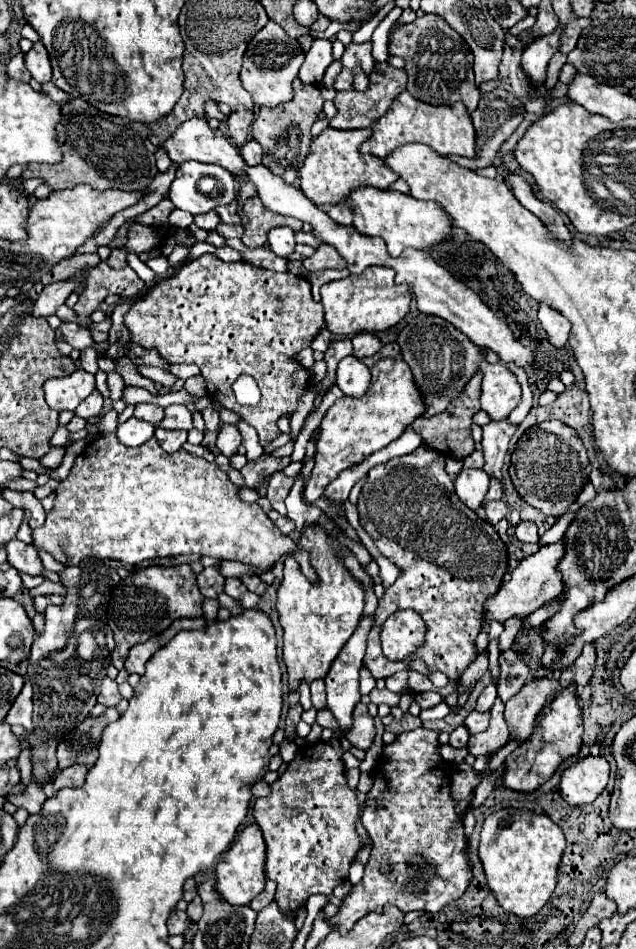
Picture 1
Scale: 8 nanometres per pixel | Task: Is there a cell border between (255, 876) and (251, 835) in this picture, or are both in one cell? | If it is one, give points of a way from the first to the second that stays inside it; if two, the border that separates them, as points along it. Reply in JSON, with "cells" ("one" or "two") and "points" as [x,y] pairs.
{"cells":"one","points":[[259,851]]}

